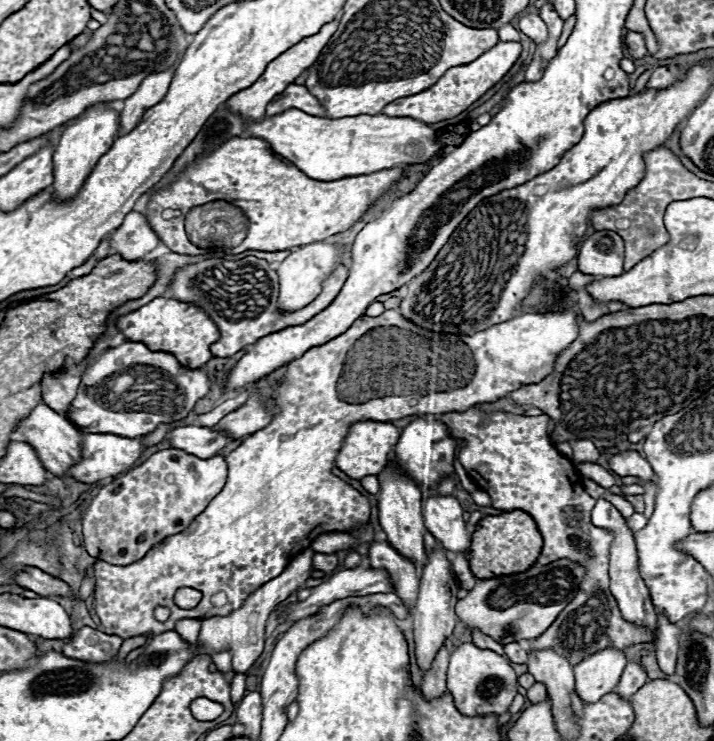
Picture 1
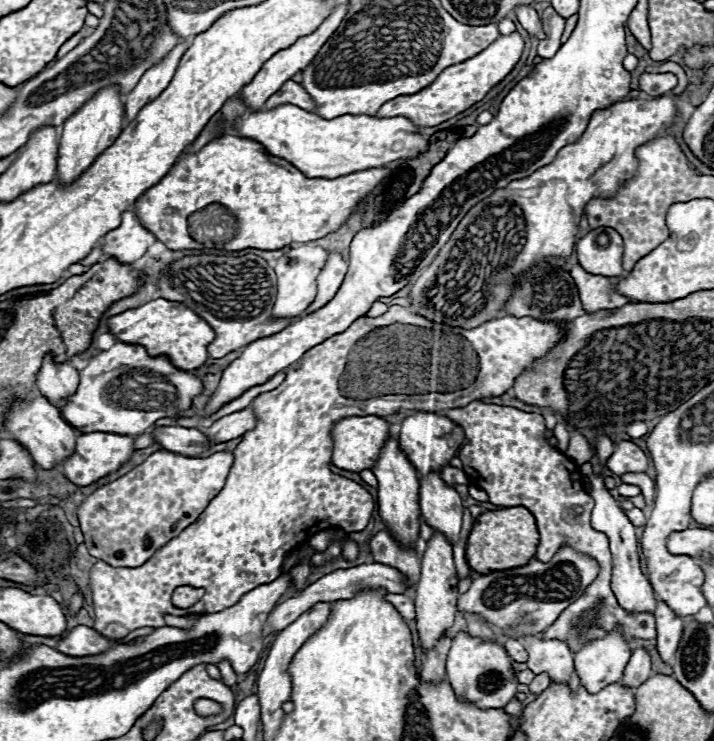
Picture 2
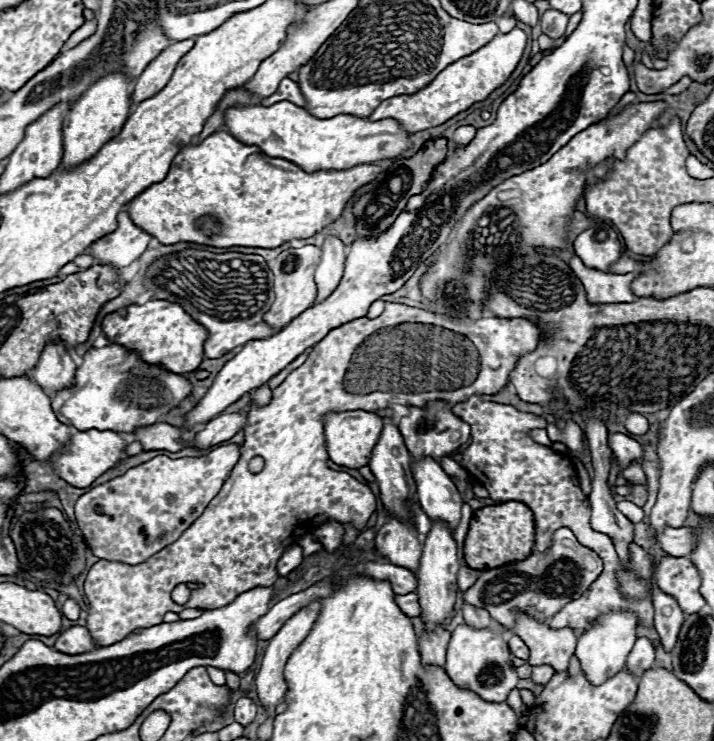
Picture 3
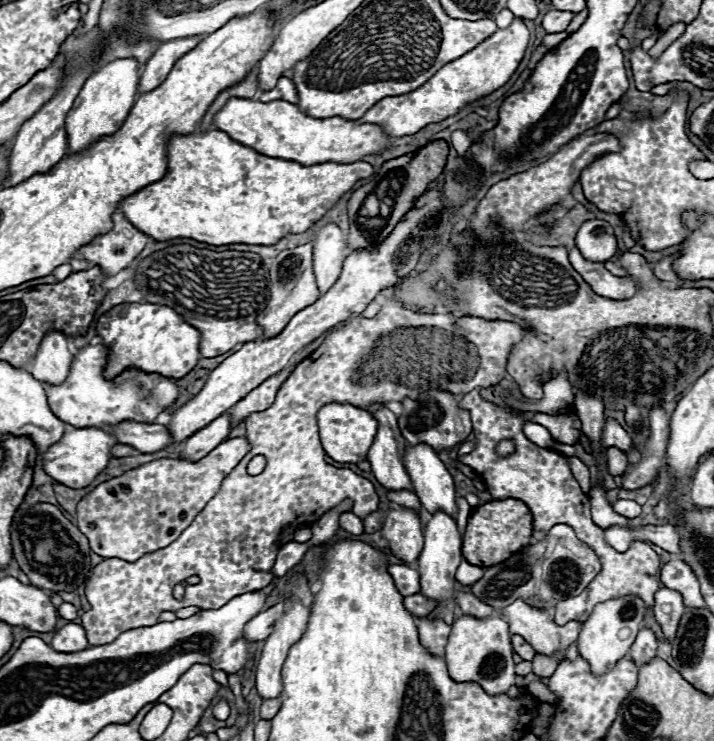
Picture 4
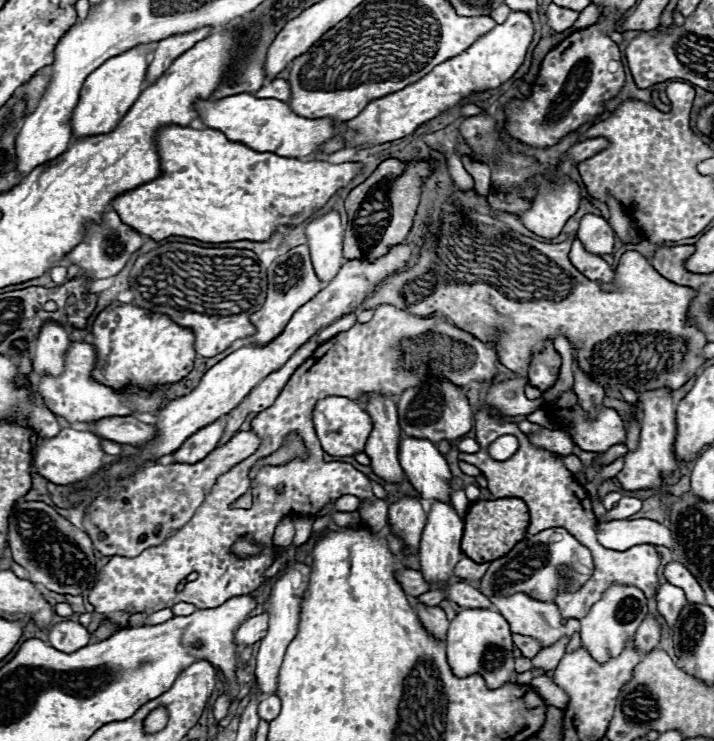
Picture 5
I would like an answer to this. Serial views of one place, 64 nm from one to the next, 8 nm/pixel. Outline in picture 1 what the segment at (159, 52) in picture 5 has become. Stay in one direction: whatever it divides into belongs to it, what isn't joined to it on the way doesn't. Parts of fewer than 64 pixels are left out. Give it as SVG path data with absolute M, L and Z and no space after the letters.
M166 70L162 74L150 74L142 82L142 86L130 98L124 100L126 106L120 112L120 130L118 130L120 136L134 130L138 126L138 122L142 120L142 114L150 106L156 106L166 96L172 74L174 74L174 70Z

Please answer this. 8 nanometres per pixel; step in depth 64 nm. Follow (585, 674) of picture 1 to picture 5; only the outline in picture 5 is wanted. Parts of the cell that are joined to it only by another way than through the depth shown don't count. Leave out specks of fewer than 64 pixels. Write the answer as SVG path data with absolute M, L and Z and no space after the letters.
M610 586L610 590L606 590L604 598L598 600L592 610L580 618L580 638L582 638L582 646L584 650L600 664L608 662L610 658L616 658L626 644L634 638L638 626L642 624L642 620L648 614L648 606L646 606L646 598L638 588L632 586Z

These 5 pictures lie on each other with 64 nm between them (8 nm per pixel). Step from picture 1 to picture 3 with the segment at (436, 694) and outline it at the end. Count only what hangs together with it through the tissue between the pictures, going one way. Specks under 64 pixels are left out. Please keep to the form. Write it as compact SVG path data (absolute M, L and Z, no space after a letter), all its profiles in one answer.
M444 628L434 630L432 634L422 632L420 634L420 656L422 656L422 664L424 666L444 666L444 658L446 658L446 648L450 642L450 632L446 632Z

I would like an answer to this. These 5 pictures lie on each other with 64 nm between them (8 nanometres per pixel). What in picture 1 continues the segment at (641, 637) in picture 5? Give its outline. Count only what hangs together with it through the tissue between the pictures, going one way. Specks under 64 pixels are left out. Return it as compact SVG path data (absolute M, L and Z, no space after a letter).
M632 660L632 662L626 664L626 668L622 672L622 678L620 678L618 686L616 686L616 694L622 700L630 700L632 694L636 694L638 688L642 688L644 684L646 684L646 672L636 660Z

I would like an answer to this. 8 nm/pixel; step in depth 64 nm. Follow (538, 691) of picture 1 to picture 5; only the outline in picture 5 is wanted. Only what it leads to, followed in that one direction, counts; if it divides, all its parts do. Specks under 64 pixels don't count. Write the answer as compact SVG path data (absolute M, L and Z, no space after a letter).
M562 638L562 642L556 642L554 646L550 648L542 648L538 652L538 656L532 658L532 664L538 668L538 670L544 670L544 672L552 672L558 662L562 660L564 652L566 652L566 644L568 644L568 638Z

